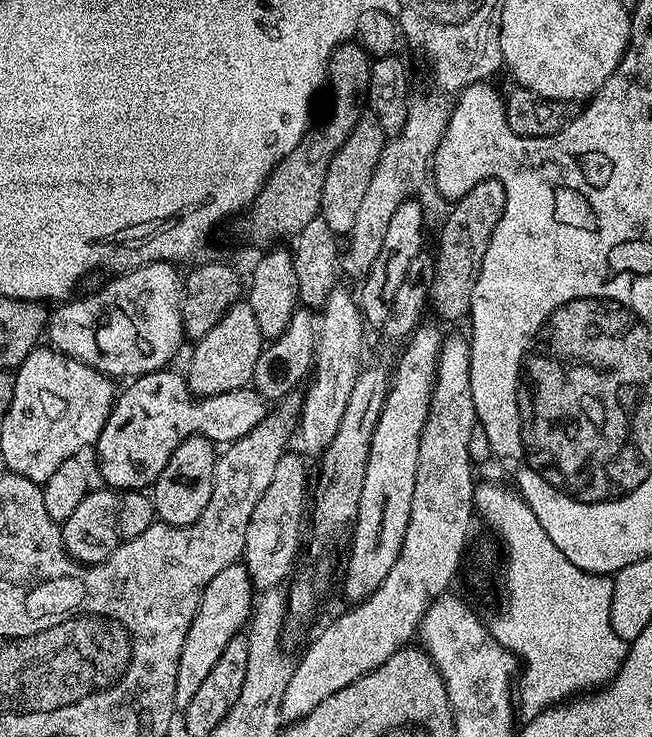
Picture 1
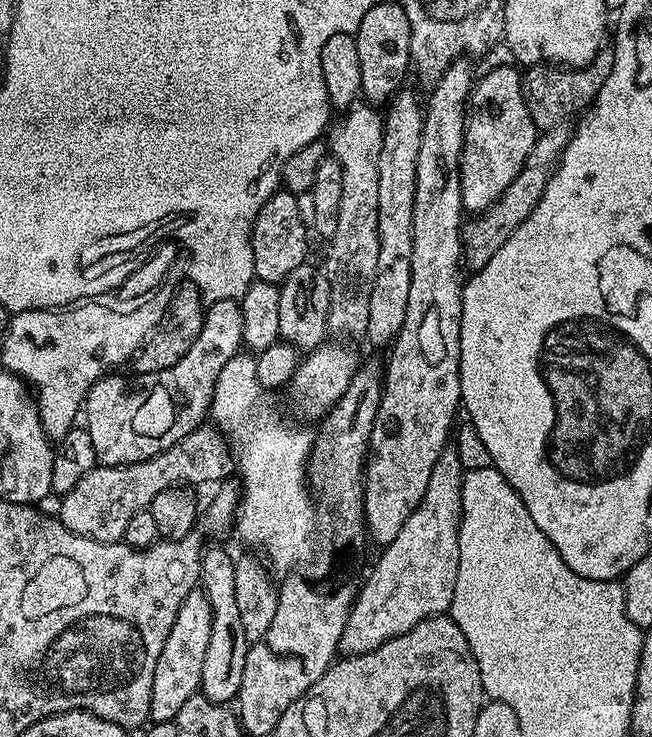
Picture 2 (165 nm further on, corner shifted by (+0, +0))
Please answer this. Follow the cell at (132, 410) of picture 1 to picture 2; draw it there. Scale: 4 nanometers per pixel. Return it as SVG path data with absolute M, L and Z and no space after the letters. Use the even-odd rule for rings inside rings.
M213 300L207 305L204 313L204 325L198 334L198 338L194 338L194 346L190 346L190 350L186 350L186 354L179 362L174 362L174 366L170 366L170 370L158 370L157 372L141 372L139 374L131 374L132 376L116 376L120 374L105 374L96 381L88 390L86 403L83 405L83 415L88 415L86 427L90 434L90 442L94 442L94 454L97 461L103 466L122 466L123 464L137 464L143 460L154 458L158 454L162 454L170 446L177 444L182 438L186 438L186 434L190 434L194 429L201 427L205 423L206 417L209 415L212 406L212 395L214 394L214 386L218 382L218 374L226 366L226 362L230 362L241 351L244 343L244 323L242 322L242 314L240 313L240 301L234 300Z

